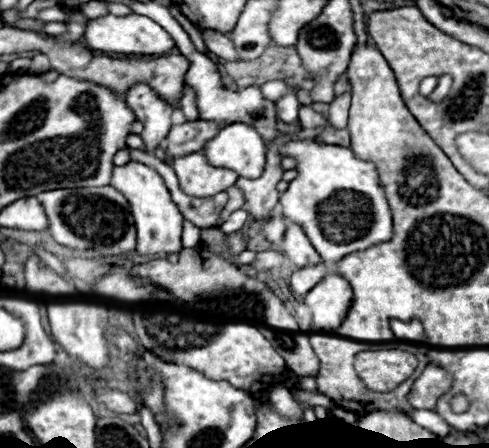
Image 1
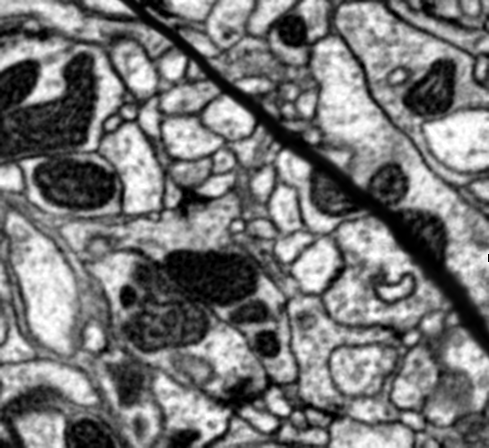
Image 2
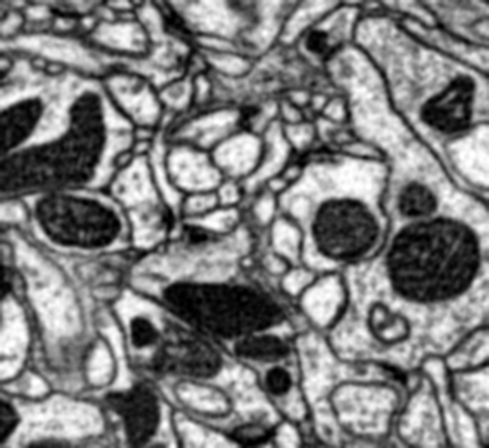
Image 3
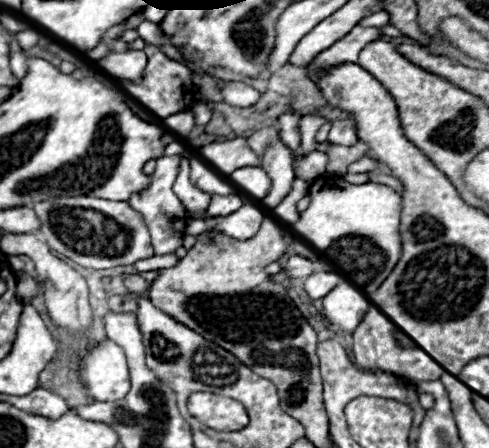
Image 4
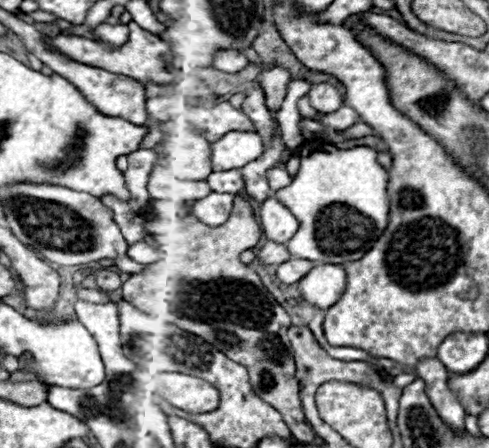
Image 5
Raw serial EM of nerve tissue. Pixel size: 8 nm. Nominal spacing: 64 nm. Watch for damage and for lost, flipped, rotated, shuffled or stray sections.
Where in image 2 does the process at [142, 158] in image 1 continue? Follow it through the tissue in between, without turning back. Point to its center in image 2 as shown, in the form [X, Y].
[187, 175]

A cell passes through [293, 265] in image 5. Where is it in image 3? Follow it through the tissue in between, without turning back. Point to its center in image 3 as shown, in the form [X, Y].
[295, 281]

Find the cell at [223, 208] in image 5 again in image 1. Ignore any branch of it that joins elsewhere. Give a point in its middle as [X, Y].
[237, 221]

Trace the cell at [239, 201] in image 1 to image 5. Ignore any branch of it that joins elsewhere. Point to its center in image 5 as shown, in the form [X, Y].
[230, 182]

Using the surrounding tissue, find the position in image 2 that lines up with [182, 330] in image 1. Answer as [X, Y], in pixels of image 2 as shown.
[157, 333]

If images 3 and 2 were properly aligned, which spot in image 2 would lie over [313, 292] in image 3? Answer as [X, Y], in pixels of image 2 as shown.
[310, 253]

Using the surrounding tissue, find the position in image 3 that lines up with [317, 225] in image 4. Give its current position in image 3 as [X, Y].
[314, 193]

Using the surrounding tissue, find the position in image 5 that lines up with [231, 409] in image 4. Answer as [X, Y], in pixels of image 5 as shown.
[205, 391]

